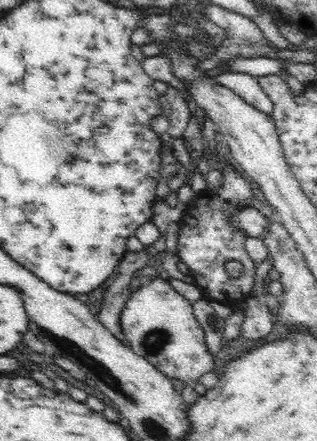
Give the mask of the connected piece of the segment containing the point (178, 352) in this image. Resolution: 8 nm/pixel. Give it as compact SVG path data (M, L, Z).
M154 278L148 286L142 286L142 290L134 292L130 296L130 300L124 304L124 310L120 316L120 325L122 325L122 333L130 344L130 349L138 356L148 360L150 364L168 375L169 378L198 384L198 381L205 382L209 375L214 375L214 368L216 368L214 354L208 351L208 347L206 347L206 335L204 335L204 329L196 319L192 303L171 287L169 281Z

